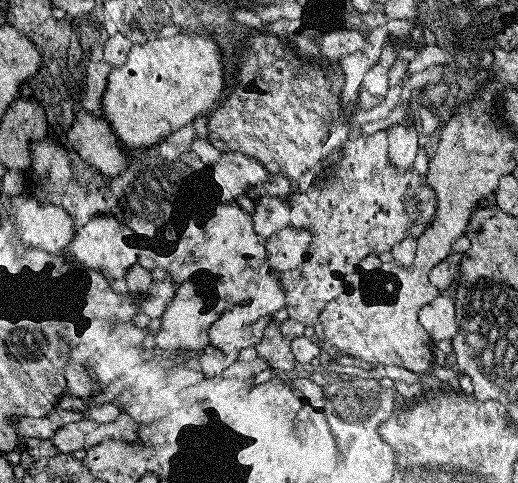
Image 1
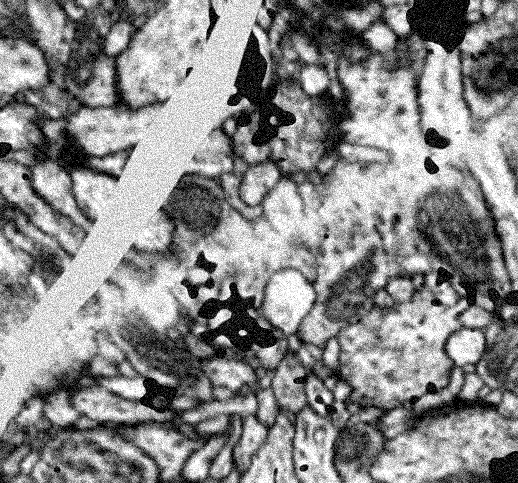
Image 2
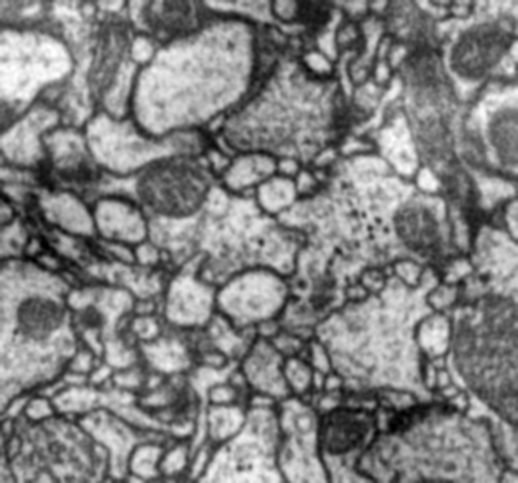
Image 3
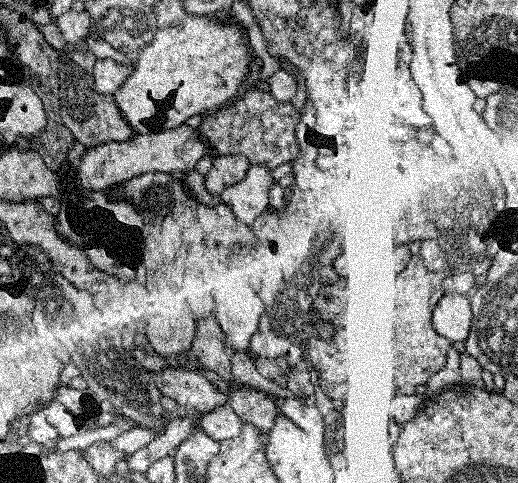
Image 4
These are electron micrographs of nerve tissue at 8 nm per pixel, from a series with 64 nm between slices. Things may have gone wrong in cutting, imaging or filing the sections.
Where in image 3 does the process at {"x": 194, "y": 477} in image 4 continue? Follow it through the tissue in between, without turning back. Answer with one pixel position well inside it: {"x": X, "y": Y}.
{"x": 224, "y": 422}

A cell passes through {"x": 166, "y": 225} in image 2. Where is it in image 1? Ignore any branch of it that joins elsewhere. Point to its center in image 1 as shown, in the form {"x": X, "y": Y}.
{"x": 104, "y": 245}

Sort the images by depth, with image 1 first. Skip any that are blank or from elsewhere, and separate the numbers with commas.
1, 3, 2, 4

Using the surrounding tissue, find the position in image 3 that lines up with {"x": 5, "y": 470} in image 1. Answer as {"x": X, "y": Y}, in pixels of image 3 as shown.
{"x": 0, "y": 428}

